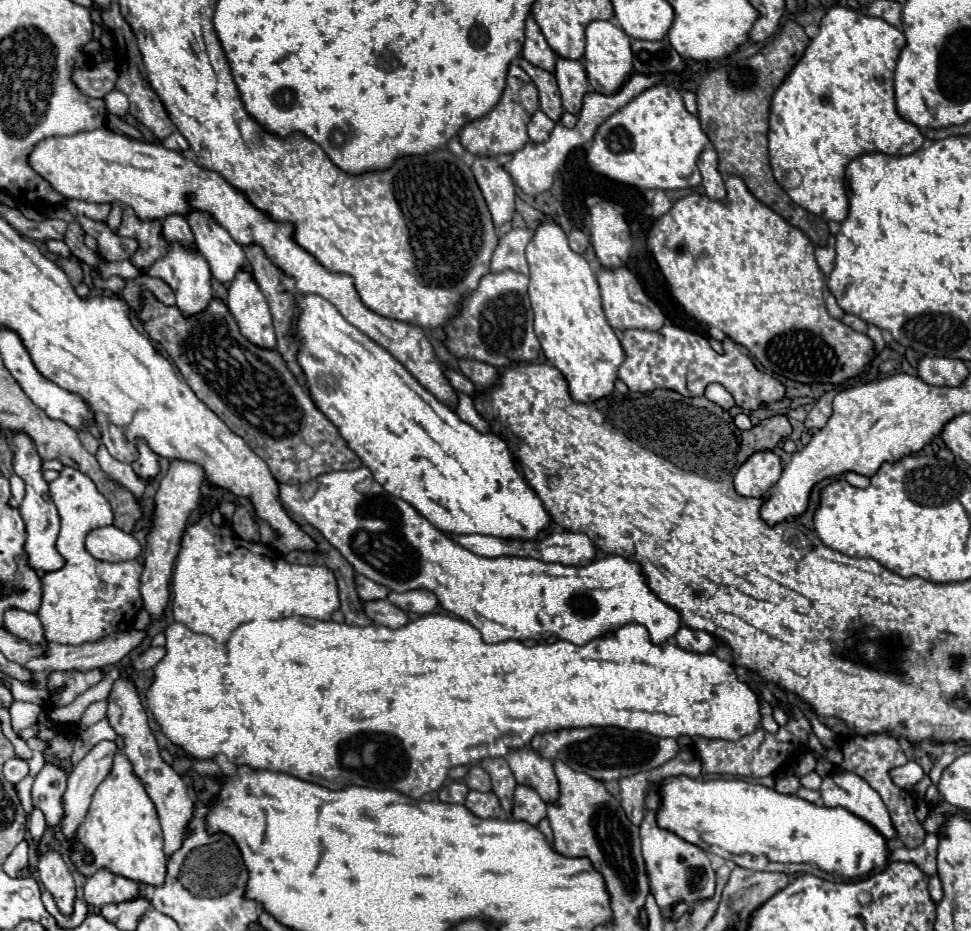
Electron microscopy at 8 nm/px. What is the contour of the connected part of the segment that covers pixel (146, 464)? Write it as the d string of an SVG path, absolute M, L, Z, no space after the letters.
M142 438L136 440L136 448L138 448L138 454L140 454L140 456L138 456L136 462L134 462L134 472L138 474L138 478L140 478L142 482L148 482L148 480L156 478L158 472L160 472L160 456L154 454L154 452L148 448L146 440L142 440Z

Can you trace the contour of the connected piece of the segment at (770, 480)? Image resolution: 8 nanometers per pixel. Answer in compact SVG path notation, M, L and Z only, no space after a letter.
M770 450L754 452L738 468L734 476L734 486L736 486L736 492L742 496L760 498L778 482L780 474L782 474L782 464L774 452Z

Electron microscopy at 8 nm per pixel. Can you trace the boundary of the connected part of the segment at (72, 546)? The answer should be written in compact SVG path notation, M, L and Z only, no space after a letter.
M64 468L64 472L50 482L50 496L60 516L60 536L56 540L56 550L64 558L64 566L54 572L44 572L42 576L44 594L38 618L44 626L46 640L56 644L86 644L100 640L100 636L106 636L108 632L132 628L134 616L144 606L140 596L140 562L102 562L96 560L84 546L90 530L112 524L108 500L104 500L92 480L76 468Z

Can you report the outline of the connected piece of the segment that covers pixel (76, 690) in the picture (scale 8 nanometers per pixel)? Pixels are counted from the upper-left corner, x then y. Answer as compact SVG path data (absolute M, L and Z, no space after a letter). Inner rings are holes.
M52 672L48 678L48 692L50 692L50 702L54 706L68 706L74 702L74 698L94 684L102 680L104 672ZM54 690L62 690L60 694Z

